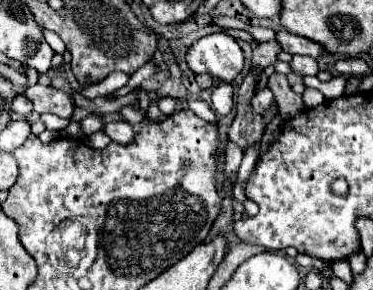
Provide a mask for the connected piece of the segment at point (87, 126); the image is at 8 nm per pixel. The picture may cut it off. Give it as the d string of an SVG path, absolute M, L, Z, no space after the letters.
M89 116L89 118L81 120L81 130L85 136L91 136L93 132L97 132L101 128L103 128L103 120L99 116Z

